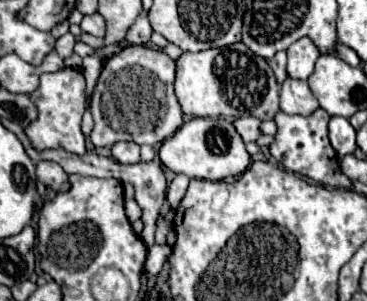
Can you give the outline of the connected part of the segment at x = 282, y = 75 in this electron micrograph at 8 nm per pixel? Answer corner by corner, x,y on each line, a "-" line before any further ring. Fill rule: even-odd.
278,52
268,64
270,64
270,68
272,68
278,84
282,84
288,78
288,74
286,74
286,52

